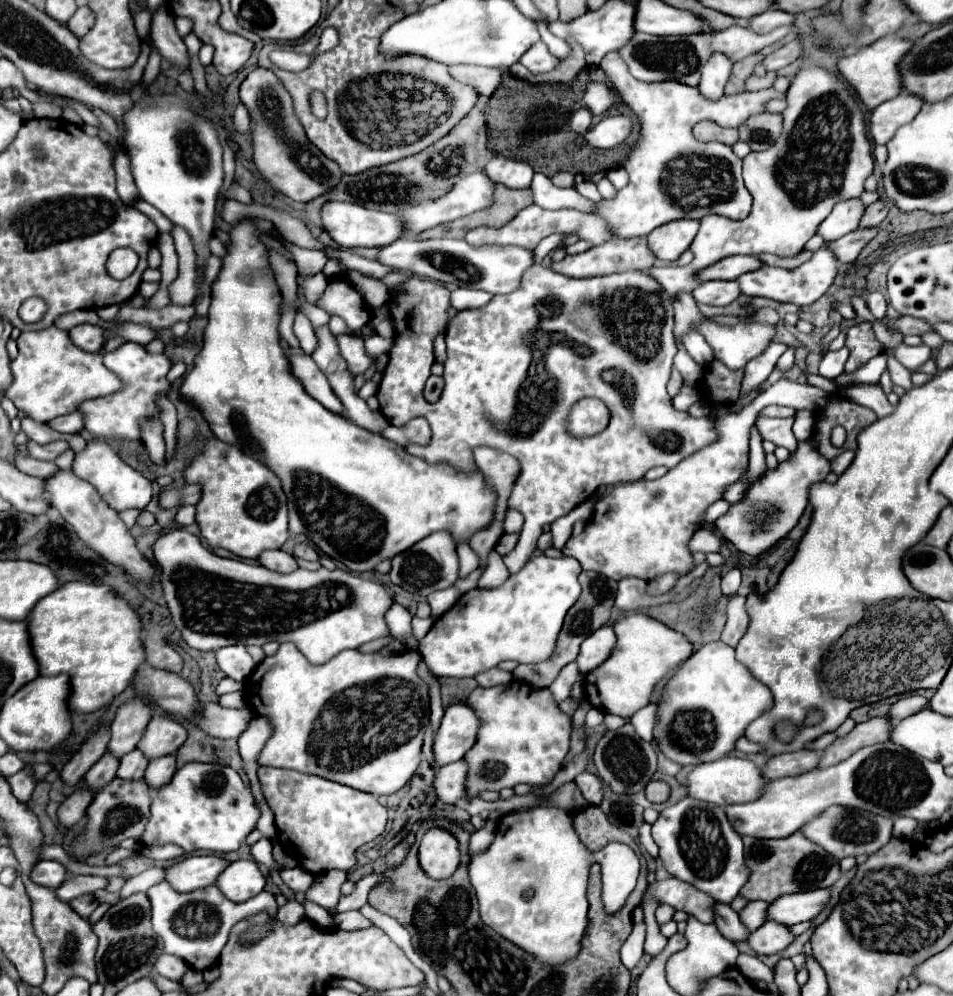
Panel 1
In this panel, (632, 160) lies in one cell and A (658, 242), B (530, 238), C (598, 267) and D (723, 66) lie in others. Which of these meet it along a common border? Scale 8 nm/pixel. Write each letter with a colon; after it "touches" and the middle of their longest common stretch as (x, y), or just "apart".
A: touches (670, 221)
B: touches (604, 224)
C: touches (629, 238)
D: touches (706, 97)

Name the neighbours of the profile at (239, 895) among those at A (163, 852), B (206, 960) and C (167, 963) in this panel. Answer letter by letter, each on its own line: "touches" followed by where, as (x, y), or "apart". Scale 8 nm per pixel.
A: apart
B: touches (235, 901)
C: apart

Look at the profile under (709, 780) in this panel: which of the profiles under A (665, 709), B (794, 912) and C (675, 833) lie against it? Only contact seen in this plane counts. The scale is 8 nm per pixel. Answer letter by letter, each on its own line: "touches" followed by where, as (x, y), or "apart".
A: touches (708, 761)
B: apart
C: touches (705, 800)

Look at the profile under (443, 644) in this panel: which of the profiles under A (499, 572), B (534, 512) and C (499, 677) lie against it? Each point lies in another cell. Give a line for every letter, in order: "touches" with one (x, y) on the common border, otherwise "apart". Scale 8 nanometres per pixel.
A: touches (495, 587)
B: touches (522, 567)
C: touches (485, 670)

